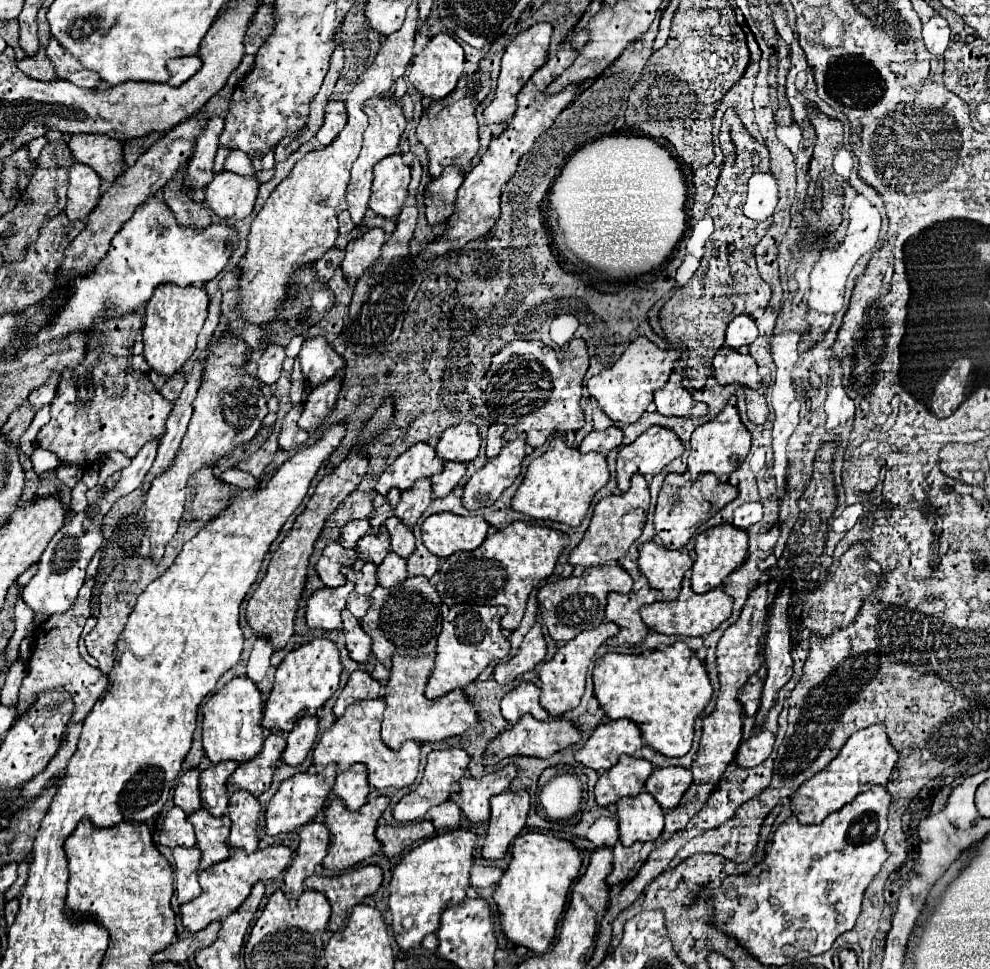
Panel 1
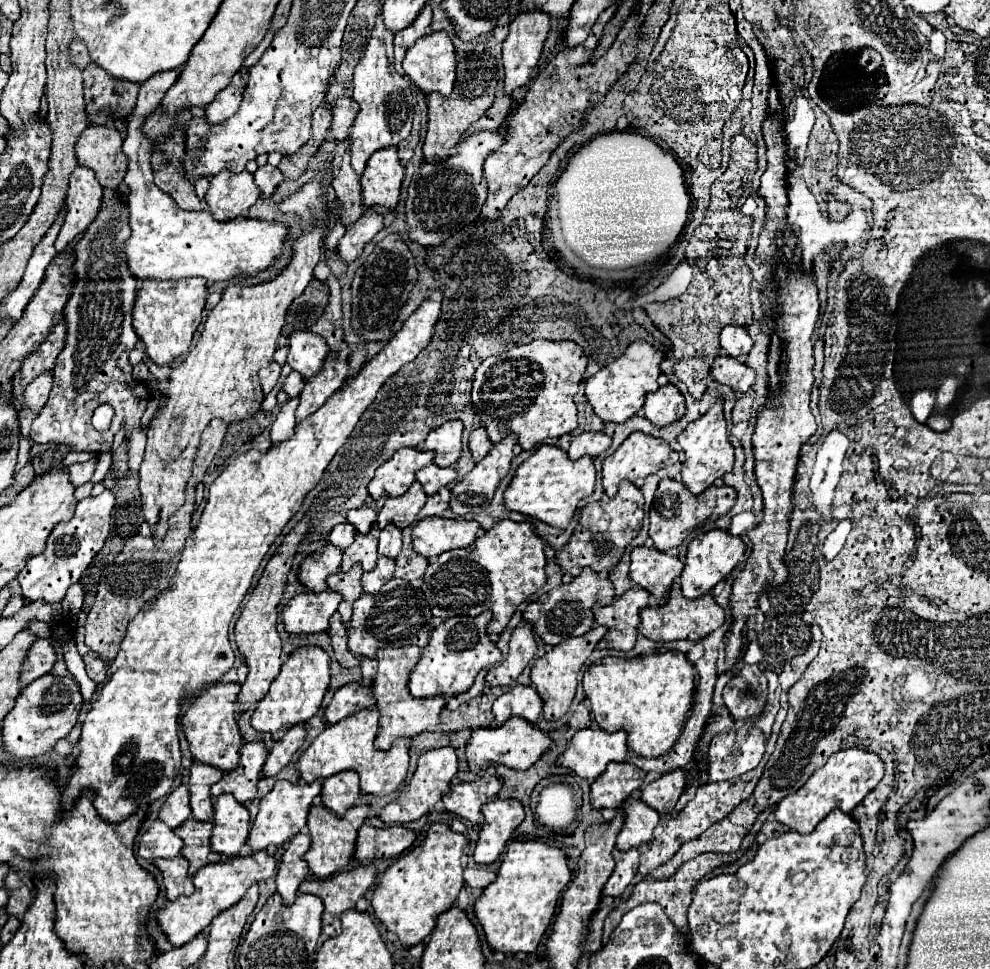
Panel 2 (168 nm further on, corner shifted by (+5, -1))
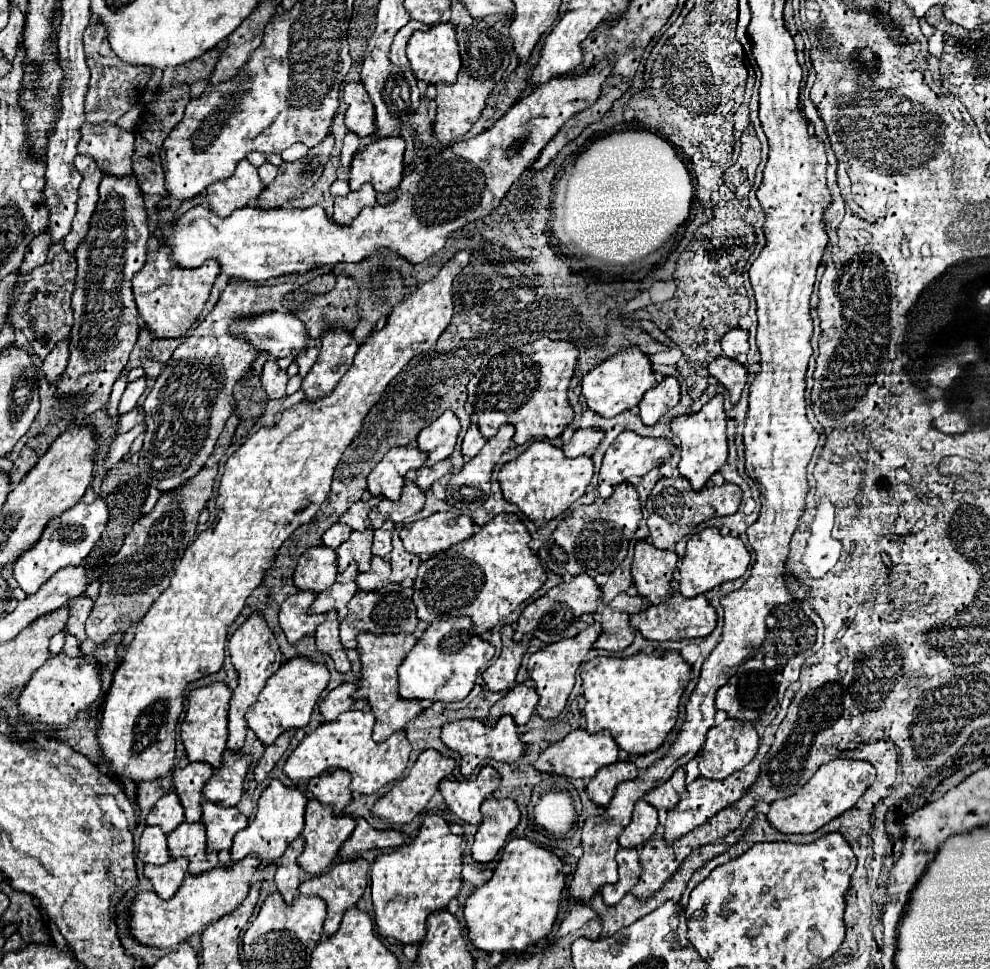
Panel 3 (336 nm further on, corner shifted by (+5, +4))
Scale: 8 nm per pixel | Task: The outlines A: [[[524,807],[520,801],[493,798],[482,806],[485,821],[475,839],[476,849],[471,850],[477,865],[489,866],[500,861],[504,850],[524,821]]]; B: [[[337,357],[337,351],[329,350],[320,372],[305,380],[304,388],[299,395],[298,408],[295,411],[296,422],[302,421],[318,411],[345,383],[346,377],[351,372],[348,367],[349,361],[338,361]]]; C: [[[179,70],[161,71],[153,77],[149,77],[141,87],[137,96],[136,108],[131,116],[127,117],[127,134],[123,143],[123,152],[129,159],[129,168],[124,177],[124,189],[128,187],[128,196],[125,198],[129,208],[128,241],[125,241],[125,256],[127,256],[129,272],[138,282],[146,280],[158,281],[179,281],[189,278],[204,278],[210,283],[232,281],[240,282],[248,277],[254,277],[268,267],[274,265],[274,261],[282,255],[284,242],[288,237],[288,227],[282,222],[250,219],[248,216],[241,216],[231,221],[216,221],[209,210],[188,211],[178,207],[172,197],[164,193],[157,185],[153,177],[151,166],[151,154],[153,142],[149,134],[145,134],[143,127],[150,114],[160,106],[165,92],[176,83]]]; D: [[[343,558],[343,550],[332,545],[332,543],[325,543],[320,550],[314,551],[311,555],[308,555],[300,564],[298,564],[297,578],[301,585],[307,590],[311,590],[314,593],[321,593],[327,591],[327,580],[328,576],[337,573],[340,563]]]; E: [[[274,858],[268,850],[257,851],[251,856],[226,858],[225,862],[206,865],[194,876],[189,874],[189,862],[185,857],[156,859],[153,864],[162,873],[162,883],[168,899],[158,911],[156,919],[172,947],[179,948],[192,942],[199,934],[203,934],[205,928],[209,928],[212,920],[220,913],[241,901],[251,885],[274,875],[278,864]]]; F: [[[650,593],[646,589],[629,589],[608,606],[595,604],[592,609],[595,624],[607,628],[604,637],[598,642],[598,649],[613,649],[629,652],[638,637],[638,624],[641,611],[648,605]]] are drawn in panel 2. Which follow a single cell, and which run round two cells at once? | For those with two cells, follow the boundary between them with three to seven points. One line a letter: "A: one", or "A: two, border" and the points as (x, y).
A: one
B: one
C: one
D: one
E: two, border (193, 876), (192, 883), (194, 888), (188, 895), (181, 895), (174, 900), (168, 900)
F: one

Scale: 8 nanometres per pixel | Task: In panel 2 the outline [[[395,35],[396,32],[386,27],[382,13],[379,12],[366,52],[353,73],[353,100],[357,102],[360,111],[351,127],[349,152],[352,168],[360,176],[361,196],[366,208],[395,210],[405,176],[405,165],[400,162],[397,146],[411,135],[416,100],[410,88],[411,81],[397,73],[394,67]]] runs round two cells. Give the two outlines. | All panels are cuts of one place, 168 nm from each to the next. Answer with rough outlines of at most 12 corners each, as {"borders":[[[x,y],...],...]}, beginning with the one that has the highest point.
{"borders":[[[382,13],[353,73],[351,164],[411,135],[411,81]],[[397,147],[369,157],[360,176],[364,206],[398,206],[405,165]]]}

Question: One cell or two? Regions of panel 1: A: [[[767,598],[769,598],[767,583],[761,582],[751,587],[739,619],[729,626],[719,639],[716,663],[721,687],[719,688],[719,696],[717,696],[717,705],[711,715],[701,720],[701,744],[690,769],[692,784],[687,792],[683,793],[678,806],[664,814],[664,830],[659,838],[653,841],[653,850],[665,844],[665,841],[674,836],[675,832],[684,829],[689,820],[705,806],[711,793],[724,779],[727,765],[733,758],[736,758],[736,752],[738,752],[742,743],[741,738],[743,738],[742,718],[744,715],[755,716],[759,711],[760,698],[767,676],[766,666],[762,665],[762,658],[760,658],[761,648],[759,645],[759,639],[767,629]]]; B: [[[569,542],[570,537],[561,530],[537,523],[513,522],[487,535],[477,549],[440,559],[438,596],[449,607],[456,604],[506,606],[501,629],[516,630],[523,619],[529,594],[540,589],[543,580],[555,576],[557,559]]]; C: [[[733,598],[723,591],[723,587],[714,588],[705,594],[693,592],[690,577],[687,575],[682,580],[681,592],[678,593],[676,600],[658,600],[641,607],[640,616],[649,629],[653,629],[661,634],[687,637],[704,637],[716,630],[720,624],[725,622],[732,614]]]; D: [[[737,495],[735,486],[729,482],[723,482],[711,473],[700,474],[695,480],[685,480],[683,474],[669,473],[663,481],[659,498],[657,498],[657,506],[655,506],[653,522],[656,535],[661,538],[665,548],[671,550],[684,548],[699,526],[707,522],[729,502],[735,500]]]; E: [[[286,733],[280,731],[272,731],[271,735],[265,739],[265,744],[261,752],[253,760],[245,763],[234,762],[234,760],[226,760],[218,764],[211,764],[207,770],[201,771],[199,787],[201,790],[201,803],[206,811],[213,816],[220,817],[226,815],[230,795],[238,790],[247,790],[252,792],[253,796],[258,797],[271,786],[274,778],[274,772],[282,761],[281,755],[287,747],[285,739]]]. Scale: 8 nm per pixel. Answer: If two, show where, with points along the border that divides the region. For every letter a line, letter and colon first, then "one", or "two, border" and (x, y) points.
A: two, border (762, 665), (746, 680), (739, 692), (739, 701), (744, 714)
B: one
C: one
D: one
E: two, border (238, 763), (225, 782), (226, 792), (229, 795)

